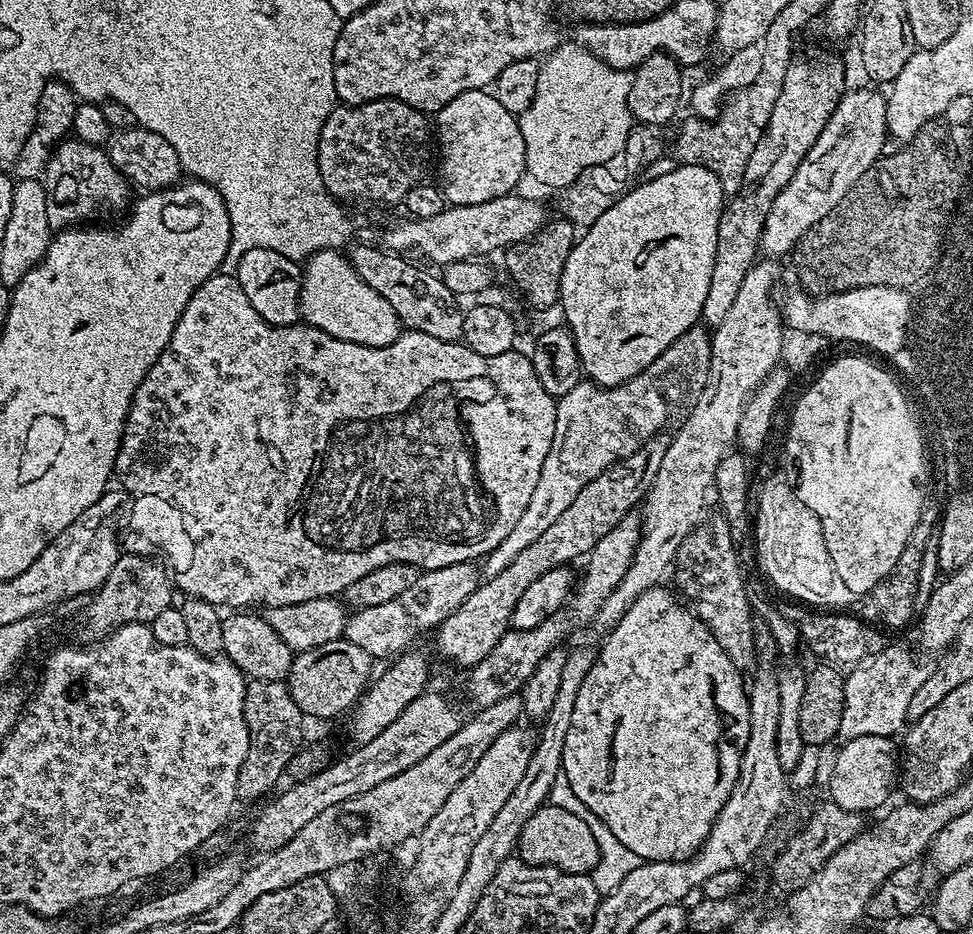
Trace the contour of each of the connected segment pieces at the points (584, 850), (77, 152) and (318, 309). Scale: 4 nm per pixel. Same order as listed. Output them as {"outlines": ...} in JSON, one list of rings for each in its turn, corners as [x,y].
{"outlines":[[[[553,802],[537,809],[522,826],[518,841],[518,856],[525,864],[538,864],[561,868],[564,872],[591,873],[600,861],[598,842],[590,830],[587,819],[579,811],[559,808]]],[[[65,138],[52,151],[47,164],[43,165],[42,172],[45,172],[45,176],[42,176],[42,183],[46,194],[46,222],[48,227],[53,230],[67,230],[73,226],[83,225],[91,216],[98,215],[100,208],[125,207],[124,209],[127,209],[129,207],[130,185],[121,176],[118,169],[112,165],[112,159],[109,158],[103,147],[94,148],[81,140]]],[[[325,250],[314,252],[307,257],[305,266],[302,268],[302,279],[300,282],[300,315],[303,323],[309,328],[317,328],[334,338],[342,338],[346,342],[354,342],[362,346],[374,346],[381,348],[387,344],[393,344],[400,337],[402,323],[399,315],[394,312],[386,298],[378,294],[377,290],[371,289],[358,276],[349,264],[347,255],[336,250]]]]}

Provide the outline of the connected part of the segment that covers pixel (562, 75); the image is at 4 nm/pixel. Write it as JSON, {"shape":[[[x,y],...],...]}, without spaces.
{"shape":[[[568,42],[561,43],[560,47],[555,52],[551,53],[540,64],[540,73],[538,74],[538,86],[536,87],[536,97],[534,102],[530,102],[530,106],[524,112],[519,113],[518,119],[520,123],[520,130],[522,140],[525,143],[525,169],[527,175],[532,175],[534,179],[540,184],[549,184],[553,190],[561,190],[569,184],[575,182],[577,178],[583,173],[592,170],[596,164],[615,161],[616,151],[625,147],[626,141],[629,139],[628,124],[630,125],[630,113],[628,111],[628,91],[632,85],[629,73],[619,68],[611,68],[609,64],[605,64],[603,60],[599,60],[593,52],[589,52],[587,47],[579,46],[575,48],[574,45]]]}

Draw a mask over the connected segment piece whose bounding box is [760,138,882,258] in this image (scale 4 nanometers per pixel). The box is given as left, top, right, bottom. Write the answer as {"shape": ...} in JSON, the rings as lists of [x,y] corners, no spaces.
{"shape":[[[830,138],[830,146],[828,154],[820,158],[820,151],[814,147],[810,149],[804,156],[804,160],[796,167],[794,178],[790,178],[790,182],[778,194],[778,198],[774,198],[774,206],[770,210],[770,214],[764,223],[764,232],[760,236],[760,248],[763,255],[768,258],[776,258],[772,256],[787,257],[789,253],[796,247],[796,243],[802,238],[802,234],[806,234],[806,230],[810,230],[810,226],[814,226],[814,222],[818,222],[826,216],[838,204],[848,191],[854,186],[854,182],[858,182],[858,178],[862,178],[862,174],[866,174],[866,170],[870,170],[870,166],[876,159],[874,154],[882,154],[878,151],[878,138],[852,138],[854,142],[848,144],[848,150],[836,150],[838,141]]]}

